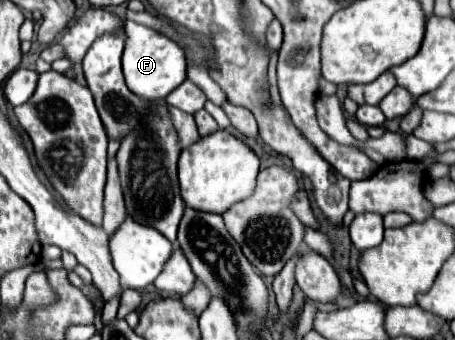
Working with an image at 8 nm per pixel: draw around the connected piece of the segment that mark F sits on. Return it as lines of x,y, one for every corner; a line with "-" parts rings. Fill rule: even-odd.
126,20
124,30
126,30
126,48
122,54
122,68
128,88
136,96
146,100
166,98
186,78
186,60
182,48
168,36
158,34
156,30
136,24
132,20

